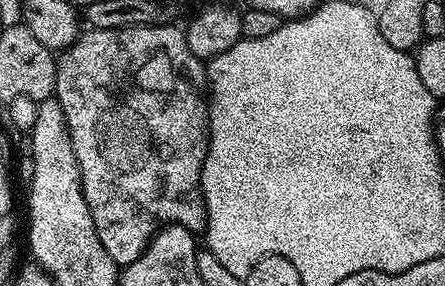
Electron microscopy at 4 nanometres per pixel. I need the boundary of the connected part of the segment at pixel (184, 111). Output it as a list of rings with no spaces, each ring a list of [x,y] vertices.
[[[161,21],[146,26],[100,29],[99,31],[90,29],[79,34],[77,41],[61,52],[56,59],[54,95],[60,109],[64,109],[64,121],[68,125],[68,133],[72,137],[72,149],[76,153],[76,161],[80,165],[82,174],[82,192],[88,201],[88,209],[92,213],[92,225],[96,225],[96,237],[100,237],[100,245],[104,245],[108,257],[112,257],[112,261],[118,264],[119,268],[132,265],[132,261],[136,261],[136,257],[144,253],[151,239],[167,225],[186,227],[195,233],[206,230],[206,198],[202,196],[202,170],[210,144],[206,67],[203,60],[196,58],[188,49],[185,30],[181,26],[169,27],[166,23]]]

